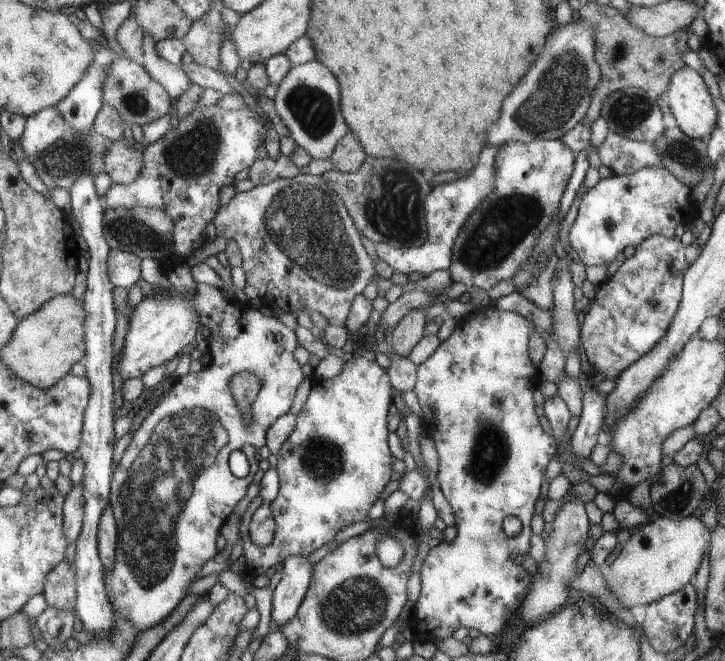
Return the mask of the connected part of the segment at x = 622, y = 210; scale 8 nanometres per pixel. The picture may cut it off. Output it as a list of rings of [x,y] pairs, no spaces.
[[[646,166],[630,175],[612,175],[600,182],[578,203],[572,216],[568,238],[570,246],[588,266],[608,268],[628,246],[637,247],[650,236],[676,237],[680,226],[686,228],[700,219],[700,205],[690,198],[693,188],[679,185],[678,180],[663,167]]]

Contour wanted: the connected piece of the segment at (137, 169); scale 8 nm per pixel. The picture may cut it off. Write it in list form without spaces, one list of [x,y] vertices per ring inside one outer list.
[[[118,138],[110,142],[108,150],[102,154],[104,171],[113,182],[129,184],[139,178],[143,170],[143,154],[145,145],[134,138]]]

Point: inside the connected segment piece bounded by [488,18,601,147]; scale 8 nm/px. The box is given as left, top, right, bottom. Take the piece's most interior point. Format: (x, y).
(557, 91)

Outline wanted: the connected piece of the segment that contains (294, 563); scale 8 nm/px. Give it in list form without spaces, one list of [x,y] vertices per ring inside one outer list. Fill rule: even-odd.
[[[292,554],[292,557],[282,562],[282,565],[282,572],[272,586],[274,591],[272,622],[274,624],[270,626],[270,631],[276,630],[294,618],[315,577],[315,564],[308,560],[308,555]]]

